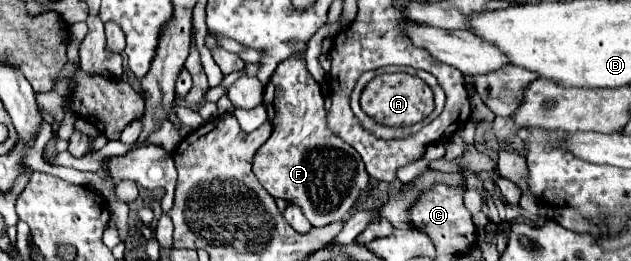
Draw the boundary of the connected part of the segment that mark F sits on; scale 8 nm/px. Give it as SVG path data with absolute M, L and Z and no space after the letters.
M294 56L276 68L264 88L262 104L274 124L274 132L254 156L252 168L258 180L270 196L298 204L314 228L342 220L362 188L368 186L370 176L360 154L328 128L320 86L308 74L302 56Z

